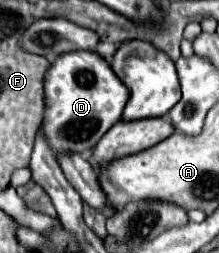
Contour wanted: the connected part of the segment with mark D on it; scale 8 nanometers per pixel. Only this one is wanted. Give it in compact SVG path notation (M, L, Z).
M90 51L60 55L44 75L44 117L40 125L42 137L54 151L54 157L92 149L100 137L120 121L128 97L128 89L100 55Z

